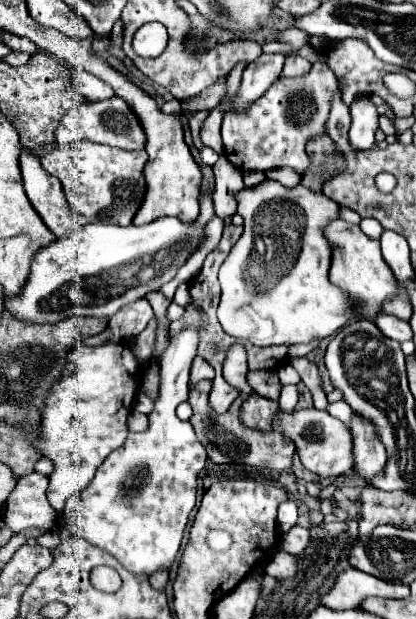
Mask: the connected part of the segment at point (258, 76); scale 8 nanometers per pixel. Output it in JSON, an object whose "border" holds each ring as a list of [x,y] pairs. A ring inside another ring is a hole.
{"border":[[[262,54],[242,74],[240,88],[236,96],[228,102],[222,102],[222,114],[246,112],[280,76],[284,66],[284,54]]]}

